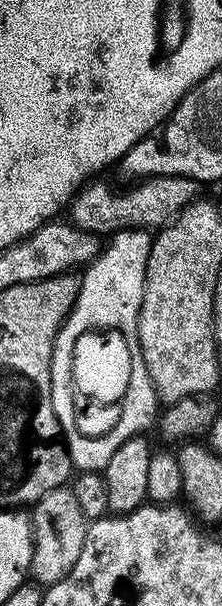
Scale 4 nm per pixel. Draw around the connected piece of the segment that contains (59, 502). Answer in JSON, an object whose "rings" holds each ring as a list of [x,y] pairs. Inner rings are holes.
{"rings":[[[68,485],[51,488],[47,496],[43,496],[31,507],[33,523],[33,568],[31,578],[42,588],[54,586],[71,568],[75,568],[75,560],[79,560],[79,552],[83,552],[83,540],[87,540],[87,528],[90,519],[83,516],[83,508],[79,508],[79,500],[75,500],[75,492]]]}

